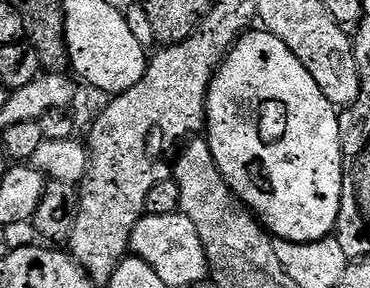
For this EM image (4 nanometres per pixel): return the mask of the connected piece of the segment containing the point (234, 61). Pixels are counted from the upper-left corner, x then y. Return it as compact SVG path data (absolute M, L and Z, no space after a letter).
M263 28L241 34L210 84L206 112L206 141L226 184L259 217L273 239L317 242L335 231L344 179L338 110L282 40Z

